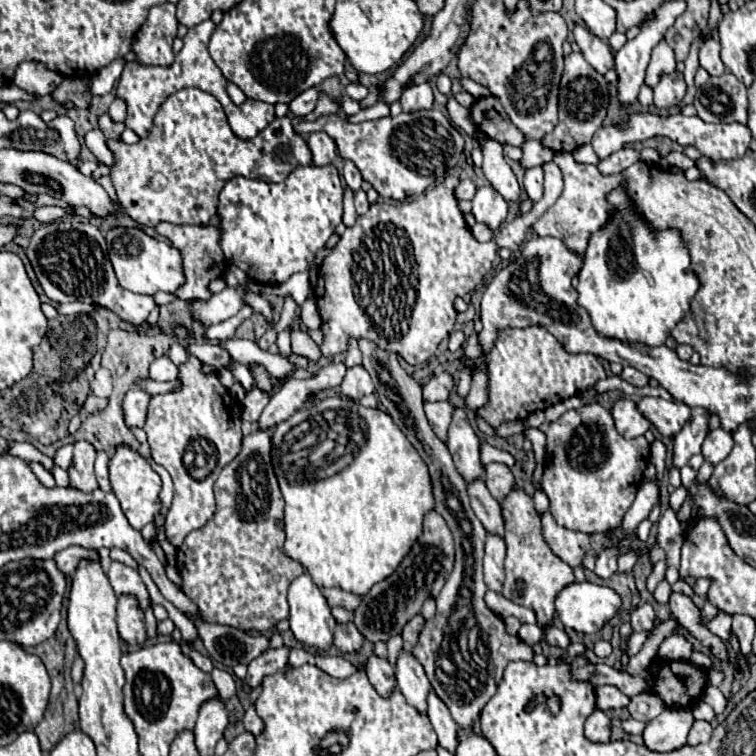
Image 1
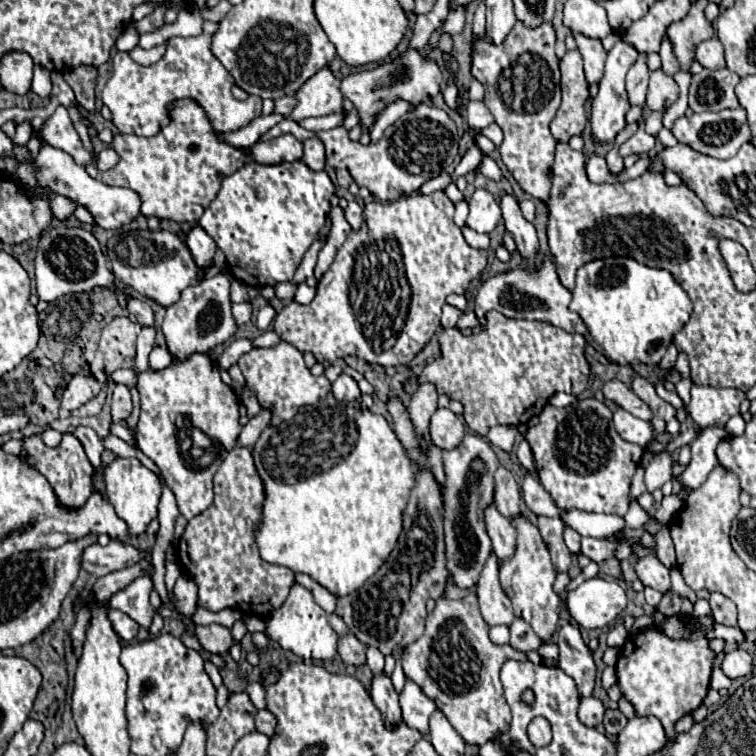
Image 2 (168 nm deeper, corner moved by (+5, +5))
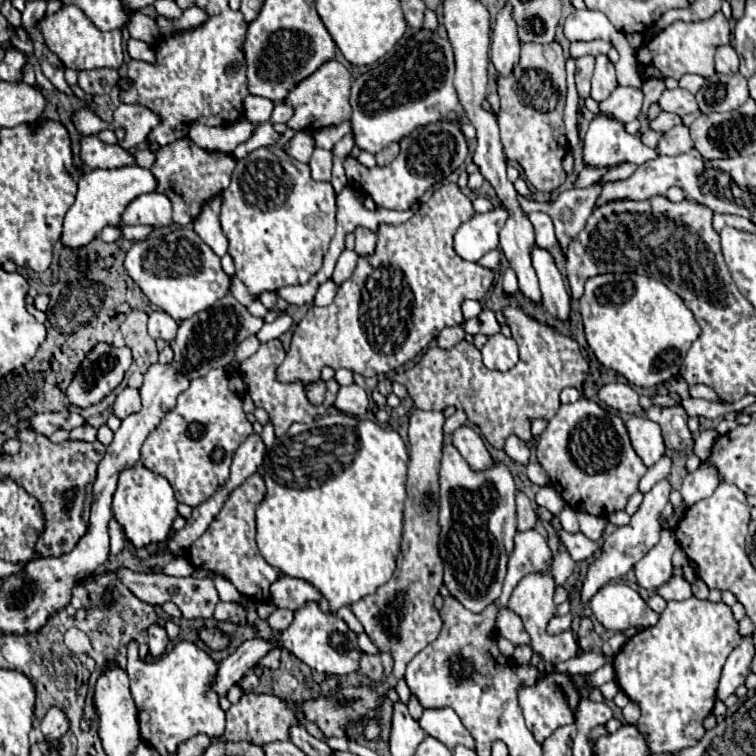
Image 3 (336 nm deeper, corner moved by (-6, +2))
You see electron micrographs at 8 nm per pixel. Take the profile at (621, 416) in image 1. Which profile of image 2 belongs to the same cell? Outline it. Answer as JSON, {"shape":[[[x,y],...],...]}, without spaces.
{"shape":[[[618,408],[614,412],[614,426],[618,430],[618,434],[626,440],[626,442],[632,442],[632,444],[638,444],[642,448],[648,446],[648,442],[654,438],[654,430],[650,426],[650,422],[646,420],[640,420],[632,414],[628,414],[626,410]]]}

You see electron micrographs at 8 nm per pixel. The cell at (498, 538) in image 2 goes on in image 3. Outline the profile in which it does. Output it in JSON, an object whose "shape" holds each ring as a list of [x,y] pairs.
{"shape":[[[517,531],[515,547],[509,555],[507,563],[507,577],[503,585],[503,593],[499,597],[501,605],[507,605],[513,587],[521,581],[523,575],[531,571],[549,571],[551,565],[543,565],[543,537],[535,531]]]}

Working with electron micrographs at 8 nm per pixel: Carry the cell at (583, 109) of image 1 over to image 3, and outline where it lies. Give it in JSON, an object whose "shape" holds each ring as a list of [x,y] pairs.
{"shape":[[[585,55],[585,57],[579,57],[579,59],[577,59],[575,85],[577,85],[577,93],[579,93],[579,97],[581,97],[581,99],[587,99],[587,97],[589,97],[593,65],[595,65],[595,59],[593,59],[591,55]]]}

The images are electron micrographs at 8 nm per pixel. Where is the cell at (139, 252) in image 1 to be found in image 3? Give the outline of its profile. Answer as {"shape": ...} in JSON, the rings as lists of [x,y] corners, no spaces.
{"shape":[[[177,227],[163,237],[135,241],[125,257],[125,269],[135,285],[149,301],[169,313],[175,321],[183,321],[215,303],[229,291],[229,275],[223,275],[219,257],[195,235],[191,227]]]}

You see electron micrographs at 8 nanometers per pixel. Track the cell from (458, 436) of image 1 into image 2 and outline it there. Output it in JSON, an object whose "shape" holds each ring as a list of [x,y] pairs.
{"shape":[[[466,436],[456,450],[442,452],[444,464],[444,484],[442,484],[442,502],[444,502],[444,538],[446,538],[446,568],[450,578],[458,588],[472,588],[492,552],[488,532],[484,528],[484,508],[488,508],[494,492],[494,474],[500,468],[500,462],[484,438]]]}

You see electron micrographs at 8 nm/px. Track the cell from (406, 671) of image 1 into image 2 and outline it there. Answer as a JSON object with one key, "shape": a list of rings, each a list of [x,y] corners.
{"shape":[[[406,680],[406,686],[400,694],[400,708],[402,708],[402,720],[410,728],[422,732],[428,736],[428,720],[436,708],[436,704],[410,680]]]}

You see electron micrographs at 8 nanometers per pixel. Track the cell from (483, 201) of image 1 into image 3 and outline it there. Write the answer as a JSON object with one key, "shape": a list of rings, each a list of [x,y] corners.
{"shape":[[[493,207],[487,213],[473,215],[455,233],[455,251],[467,261],[479,261],[487,251],[499,245],[499,231],[507,219],[503,207]]]}

